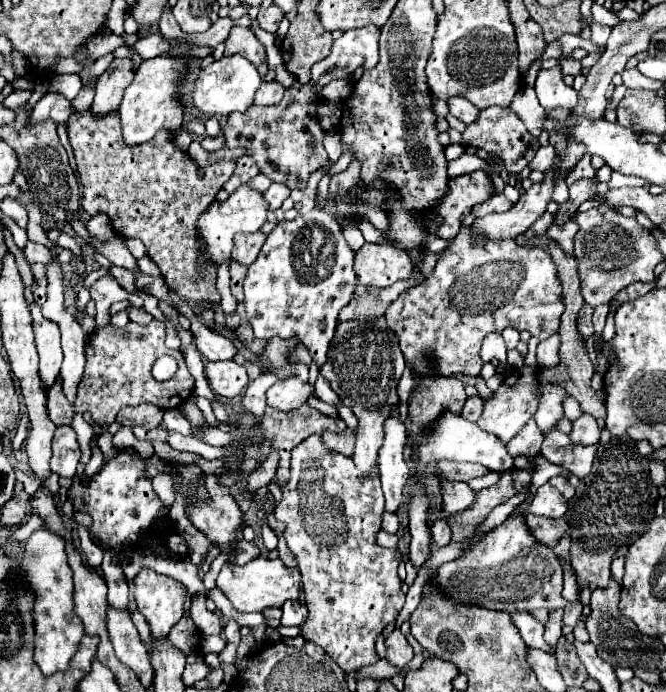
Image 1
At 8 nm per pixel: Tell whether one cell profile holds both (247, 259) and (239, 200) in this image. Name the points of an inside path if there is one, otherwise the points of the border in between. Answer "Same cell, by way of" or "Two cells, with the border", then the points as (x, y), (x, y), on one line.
Two cells, with the border (231, 257), (231, 252), (234, 248), (235, 234), (250, 234), (260, 230)

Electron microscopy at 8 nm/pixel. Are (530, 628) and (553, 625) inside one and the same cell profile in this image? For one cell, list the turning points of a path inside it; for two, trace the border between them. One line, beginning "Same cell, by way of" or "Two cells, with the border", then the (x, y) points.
Two cells, with the border (545, 624), (545, 633), (543, 634), (544, 639), (553, 648), (555, 648)

